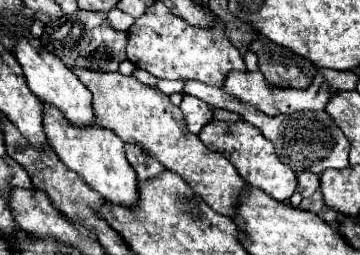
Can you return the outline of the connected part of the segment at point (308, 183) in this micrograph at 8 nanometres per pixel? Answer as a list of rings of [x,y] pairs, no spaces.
[[[300,172],[298,174],[298,192],[306,198],[306,196],[312,196],[316,190],[318,190],[318,176],[312,174],[312,172]]]

